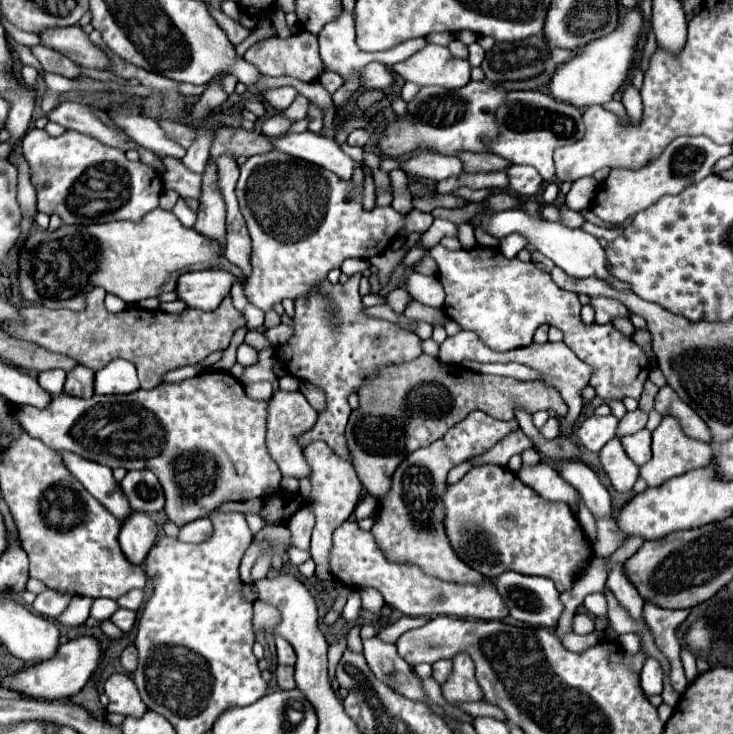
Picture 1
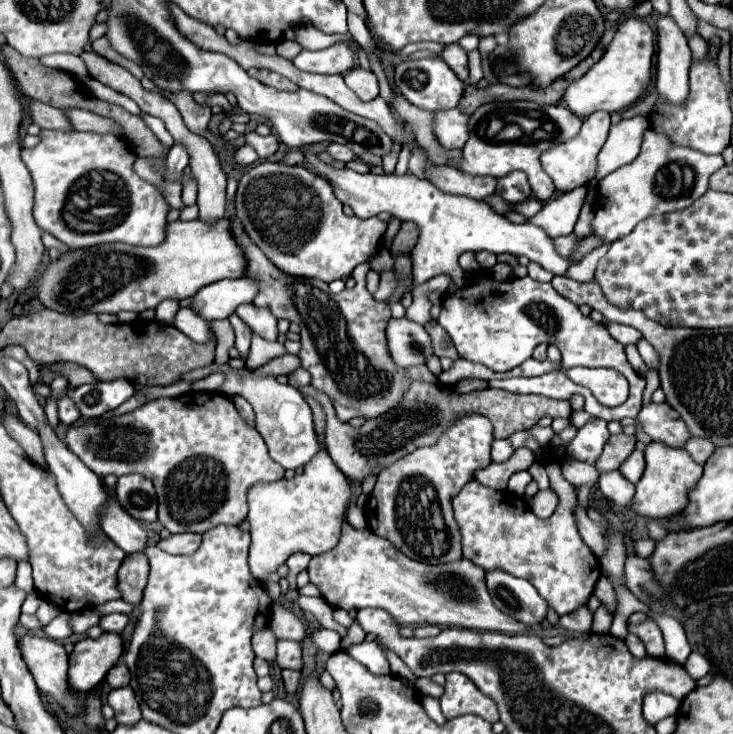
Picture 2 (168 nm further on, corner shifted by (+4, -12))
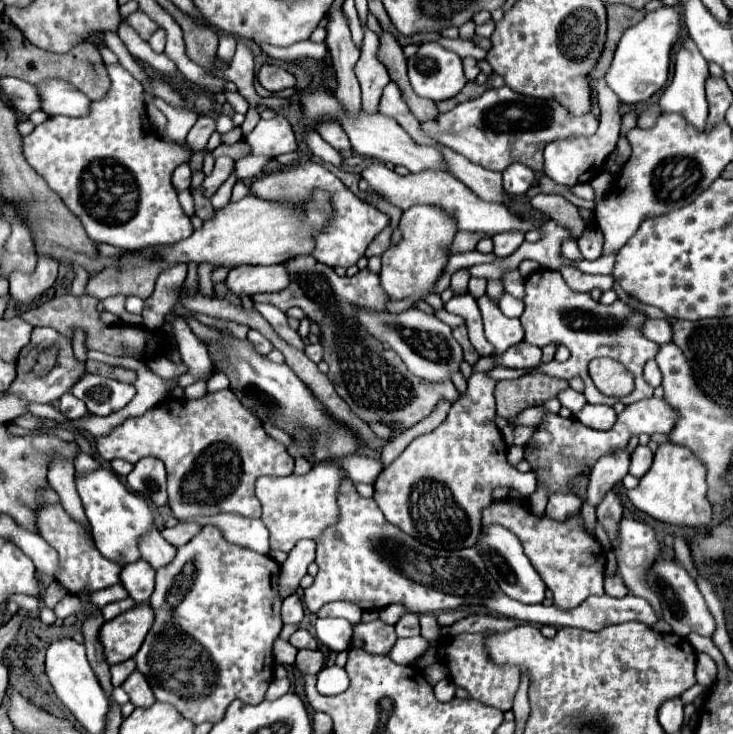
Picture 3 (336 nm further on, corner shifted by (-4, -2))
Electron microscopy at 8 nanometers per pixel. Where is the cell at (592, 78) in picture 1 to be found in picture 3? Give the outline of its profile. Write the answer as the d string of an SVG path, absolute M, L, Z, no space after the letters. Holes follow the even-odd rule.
M662 6L644 16L642 22L628 28L618 42L614 62L606 72L606 84L618 94L626 104L636 104L648 100L656 94L668 80L670 52L680 38L680 12L674 6Z

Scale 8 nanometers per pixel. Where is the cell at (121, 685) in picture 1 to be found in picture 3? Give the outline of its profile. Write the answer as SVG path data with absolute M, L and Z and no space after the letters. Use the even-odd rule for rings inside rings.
M134 670L134 672L126 678L126 682L122 684L122 688L124 688L124 692L130 696L130 702L132 702L134 706L148 708L148 706L152 706L152 704L156 702L156 698L154 698L154 694L152 694L152 690L150 690L146 678L144 678L138 670Z

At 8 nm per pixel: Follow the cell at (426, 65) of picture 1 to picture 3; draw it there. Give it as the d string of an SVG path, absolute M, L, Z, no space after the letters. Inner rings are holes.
M438 42L422 44L418 48L418 52L408 58L408 76L410 76L410 84L412 84L414 92L418 96L430 98L434 102L452 98L466 86L466 78L462 72L462 58L452 50L446 50Z

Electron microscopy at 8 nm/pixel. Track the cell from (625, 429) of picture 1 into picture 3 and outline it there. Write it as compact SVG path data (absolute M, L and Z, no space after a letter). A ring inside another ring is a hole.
M616 450L612 454L602 456L592 468L584 502L596 508L598 502L602 502L604 494L610 492L614 484L628 474L628 466L630 466L630 454L626 450Z

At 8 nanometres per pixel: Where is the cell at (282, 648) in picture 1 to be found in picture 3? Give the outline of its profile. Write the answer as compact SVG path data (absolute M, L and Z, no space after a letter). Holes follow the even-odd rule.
M298 628L292 636L290 636L290 644L294 646L294 648L318 648L318 644L316 644L316 638L308 632L308 630L304 630L304 628Z

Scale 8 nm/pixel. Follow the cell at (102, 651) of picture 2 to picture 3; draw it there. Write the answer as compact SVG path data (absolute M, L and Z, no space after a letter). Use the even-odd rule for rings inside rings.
M138 604L126 614L106 622L100 630L100 642L108 664L118 664L132 658L140 650L152 624L154 610L150 610L150 604Z

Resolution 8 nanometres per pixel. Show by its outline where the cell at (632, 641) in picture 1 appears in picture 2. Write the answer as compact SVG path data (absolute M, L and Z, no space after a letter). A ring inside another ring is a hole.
M629 633L625 639L625 643L633 656L637 658L646 656L645 646L636 635Z

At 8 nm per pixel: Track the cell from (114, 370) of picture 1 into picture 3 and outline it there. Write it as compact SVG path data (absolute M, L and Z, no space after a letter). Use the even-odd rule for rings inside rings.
M86 374L72 386L72 394L88 406L90 414L108 416L124 408L136 390L132 384L122 384L100 374Z

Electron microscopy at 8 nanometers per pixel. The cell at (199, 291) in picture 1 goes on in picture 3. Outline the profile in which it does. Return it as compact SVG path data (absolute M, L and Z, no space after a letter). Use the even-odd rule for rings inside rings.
M284 264L276 266L236 266L226 278L228 288L240 294L260 294L260 292L278 292L290 284Z

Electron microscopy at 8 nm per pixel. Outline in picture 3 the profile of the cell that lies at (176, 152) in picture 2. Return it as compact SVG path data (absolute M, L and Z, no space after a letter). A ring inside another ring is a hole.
M182 164L174 170L174 176L172 176L172 184L176 190L188 190L190 188L190 180L192 180L192 170L188 164Z

